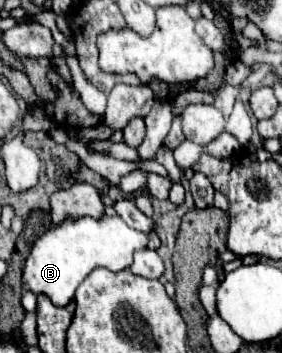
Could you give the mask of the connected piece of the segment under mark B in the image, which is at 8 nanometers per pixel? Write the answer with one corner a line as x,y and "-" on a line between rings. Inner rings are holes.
103,216
101,220
79,218
67,220
61,226
47,230
31,248
23,268
23,290
45,294
55,306
67,306
79,284
95,270
107,268
111,272
127,270
133,262
133,252
147,246
147,234
131,230
119,216

